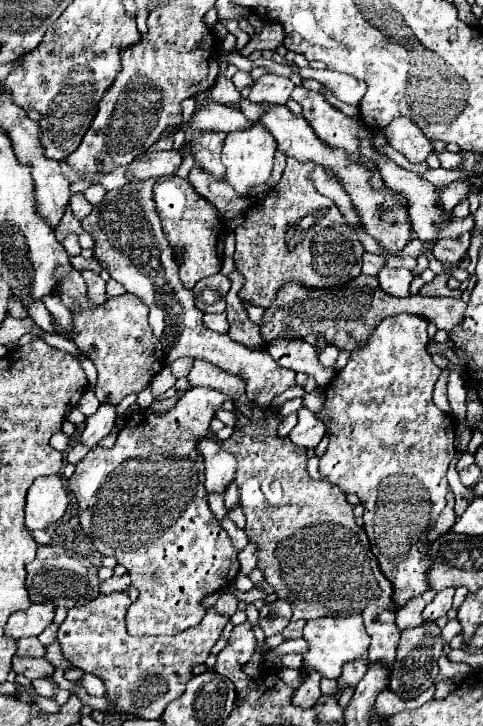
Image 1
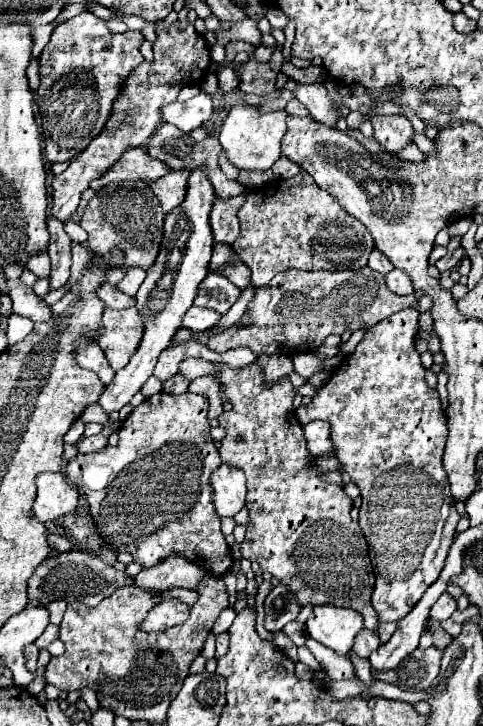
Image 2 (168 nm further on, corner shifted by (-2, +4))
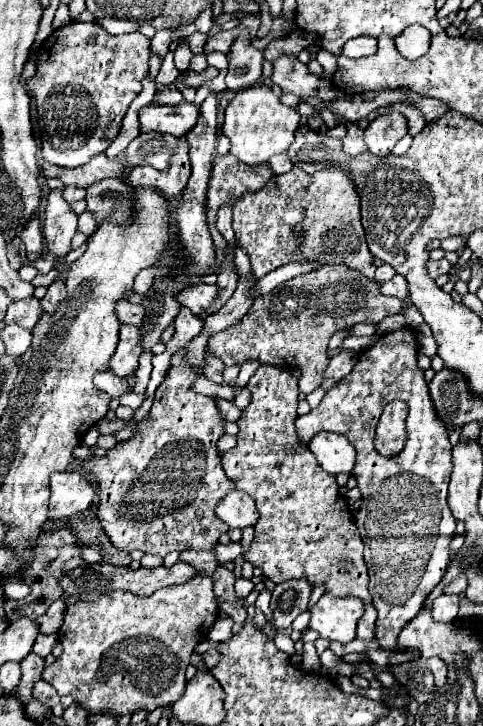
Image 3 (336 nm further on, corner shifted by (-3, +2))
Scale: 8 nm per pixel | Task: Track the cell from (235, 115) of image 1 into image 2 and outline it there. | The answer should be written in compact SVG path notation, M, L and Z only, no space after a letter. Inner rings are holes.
M199 92L195 98L187 100L187 102L171 102L167 106L163 106L161 118L163 118L163 122L173 124L181 132L189 134L191 130L203 126L211 114L213 114L211 96L205 92Z

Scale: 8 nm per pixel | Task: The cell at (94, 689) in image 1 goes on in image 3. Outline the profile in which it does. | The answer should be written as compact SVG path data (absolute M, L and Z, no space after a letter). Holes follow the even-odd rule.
M40 680L38 684L34 684L32 696L34 696L36 700L40 700L42 704L46 704L46 706L58 704L58 694L56 694L56 690L54 690L48 682L44 682L44 680Z

